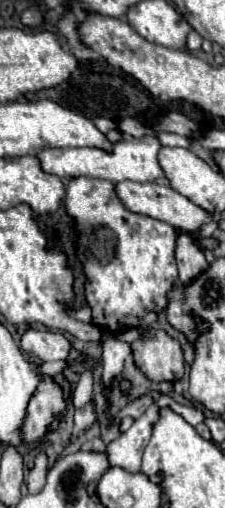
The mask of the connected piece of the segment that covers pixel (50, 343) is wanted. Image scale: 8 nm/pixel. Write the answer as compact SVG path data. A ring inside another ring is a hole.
M26 329L20 339L22 351L38 355L42 361L64 361L72 349L70 341L58 331Z

